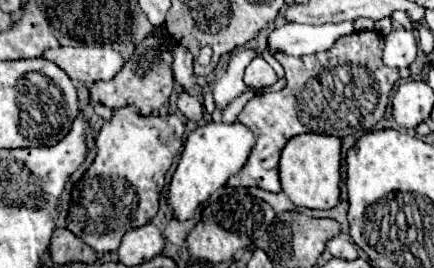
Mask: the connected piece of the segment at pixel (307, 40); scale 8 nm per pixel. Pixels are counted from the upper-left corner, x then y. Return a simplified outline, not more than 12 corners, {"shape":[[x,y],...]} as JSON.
{"shape":[[354,22],[284,24],[270,32],[270,52],[292,56],[330,50]]}

